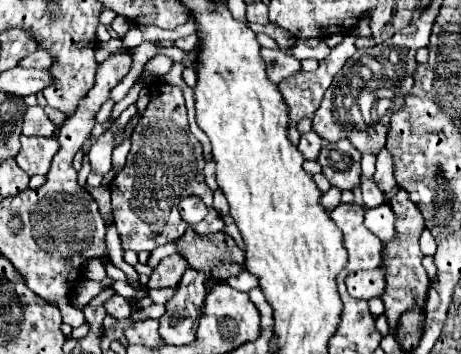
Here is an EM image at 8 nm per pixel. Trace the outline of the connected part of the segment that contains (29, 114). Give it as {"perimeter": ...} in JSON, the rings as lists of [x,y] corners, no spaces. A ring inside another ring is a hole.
{"perimeter":[[[41,106],[27,108],[23,116],[23,134],[25,136],[53,136],[55,124],[45,116]]]}

